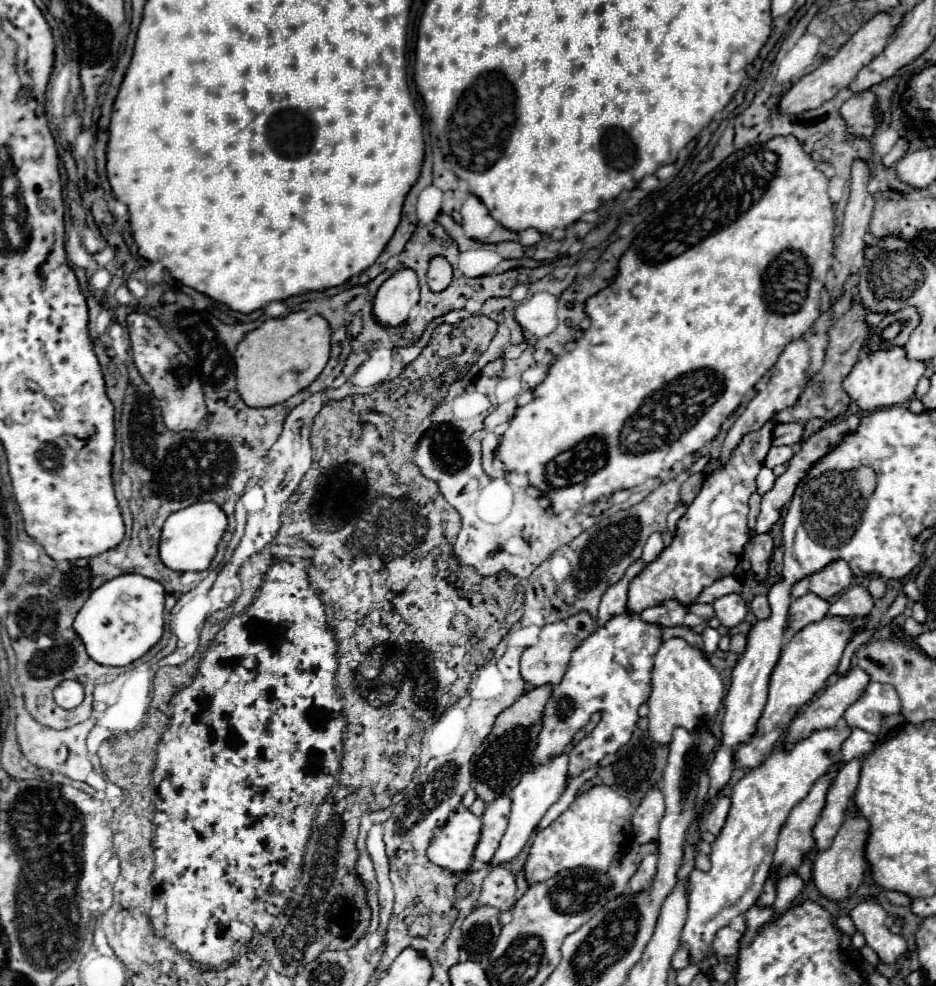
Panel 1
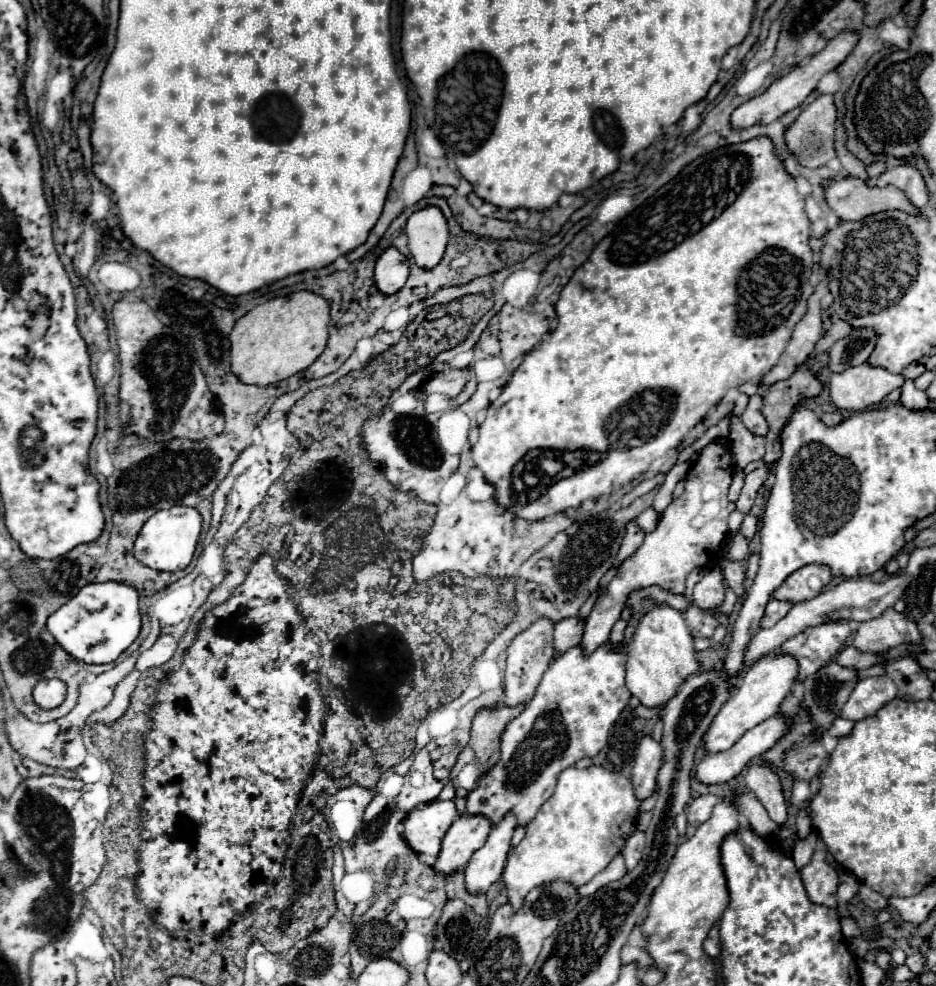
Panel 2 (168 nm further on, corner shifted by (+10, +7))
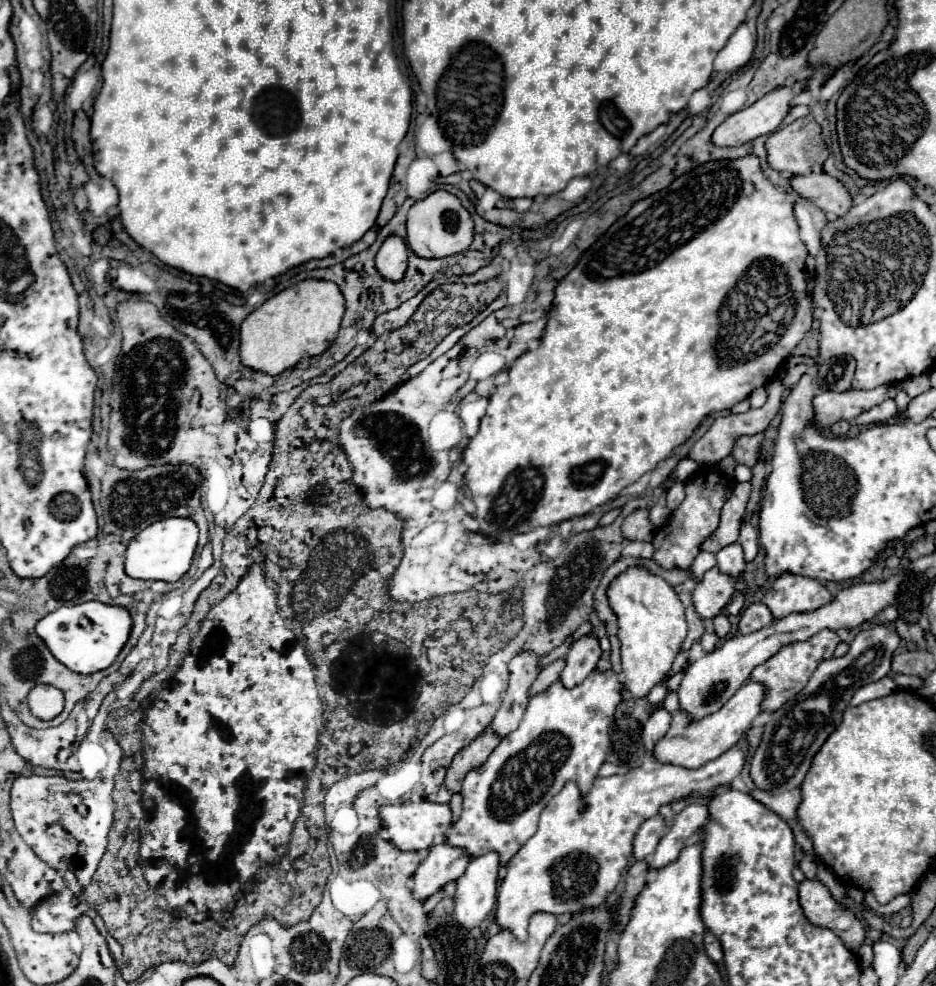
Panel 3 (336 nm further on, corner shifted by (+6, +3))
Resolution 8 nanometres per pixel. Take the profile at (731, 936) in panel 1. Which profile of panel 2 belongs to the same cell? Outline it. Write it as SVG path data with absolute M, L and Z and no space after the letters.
M714 926L714 928L708 932L708 936L706 936L706 940L704 940L704 950L706 950L706 954L712 956L712 958L716 958L716 956L720 954L720 936L718 936L718 926Z

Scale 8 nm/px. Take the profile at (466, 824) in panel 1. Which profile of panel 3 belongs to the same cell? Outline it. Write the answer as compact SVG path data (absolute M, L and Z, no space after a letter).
M428 800L420 802L402 802L402 804L386 804L378 808L378 816L382 820L384 830L390 836L390 844L402 852L410 850L426 850L436 834L446 830L452 824L452 812L448 804L434 804Z

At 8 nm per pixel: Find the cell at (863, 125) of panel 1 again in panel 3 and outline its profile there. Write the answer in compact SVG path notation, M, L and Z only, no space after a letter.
M812 116L800 118L776 132L772 132L766 140L766 154L768 154L768 166L776 172L788 172L788 174L806 174L812 170L822 168L824 160L828 158L828 150L822 140L820 126Z

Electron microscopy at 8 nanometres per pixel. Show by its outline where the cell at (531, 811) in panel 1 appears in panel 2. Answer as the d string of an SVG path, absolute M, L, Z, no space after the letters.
M508 812L490 832L486 844L474 852L466 868L466 886L474 892L486 892L504 872L506 856L510 852L512 832L516 828L516 814Z

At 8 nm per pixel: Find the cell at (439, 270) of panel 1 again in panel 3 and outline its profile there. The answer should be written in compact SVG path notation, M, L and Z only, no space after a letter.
M436 190L428 194L426 198L412 204L408 210L408 236L406 236L410 248L418 256L426 258L444 258L458 252L464 252L472 240L474 240L474 220L470 212L462 206L460 198L446 192Z

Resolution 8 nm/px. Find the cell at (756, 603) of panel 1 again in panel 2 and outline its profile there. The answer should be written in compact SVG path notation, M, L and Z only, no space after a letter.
M720 562L722 570L724 570L724 576L730 584L730 588L736 592L738 598L744 596L746 588L744 588L744 580L746 580L746 574L744 574L744 566L742 562Z

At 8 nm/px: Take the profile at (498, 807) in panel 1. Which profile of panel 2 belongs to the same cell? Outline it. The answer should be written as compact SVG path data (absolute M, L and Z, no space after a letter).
M462 814L450 826L442 840L442 852L434 864L436 872L452 874L462 870L472 854L486 842L486 836L492 830L492 822L484 814Z

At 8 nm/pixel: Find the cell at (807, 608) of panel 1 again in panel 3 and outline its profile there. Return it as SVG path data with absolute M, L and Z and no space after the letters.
M752 602L750 606L744 608L740 622L738 622L738 632L740 634L752 634L758 632L766 626L770 626L774 620L770 616L770 610L762 602Z

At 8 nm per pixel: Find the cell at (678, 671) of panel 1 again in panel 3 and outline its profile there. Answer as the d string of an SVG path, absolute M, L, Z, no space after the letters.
M632 566L618 574L606 590L610 608L618 618L618 640L622 658L622 684L634 696L642 698L672 668L680 644L686 638L684 606L674 588L660 576L642 566Z

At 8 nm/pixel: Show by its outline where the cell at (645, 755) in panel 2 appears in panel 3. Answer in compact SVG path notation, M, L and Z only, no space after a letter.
M658 706L658 708L650 714L650 718L646 720L644 732L642 732L642 740L644 740L644 746L646 746L648 754L652 752L654 744L668 732L670 720L672 720L672 714L670 714L664 706Z

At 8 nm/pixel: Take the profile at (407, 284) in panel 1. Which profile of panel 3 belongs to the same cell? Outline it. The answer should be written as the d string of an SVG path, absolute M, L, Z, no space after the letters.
M388 236L378 254L376 254L376 268L388 280L402 280L402 272L406 272L406 242L400 236Z

